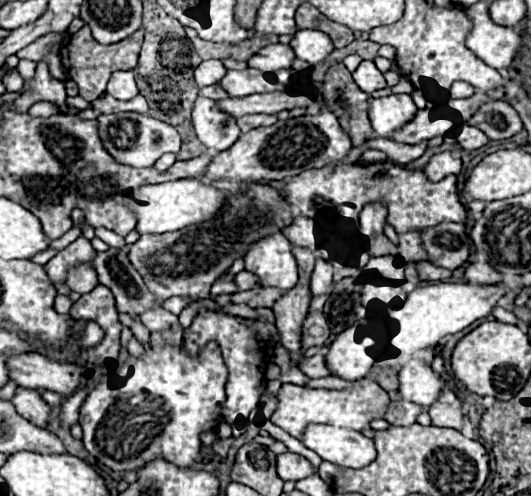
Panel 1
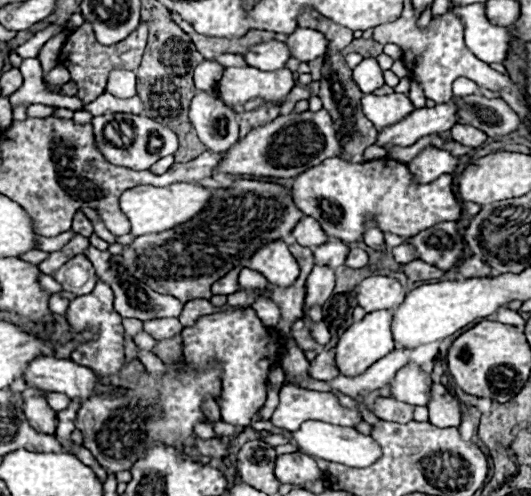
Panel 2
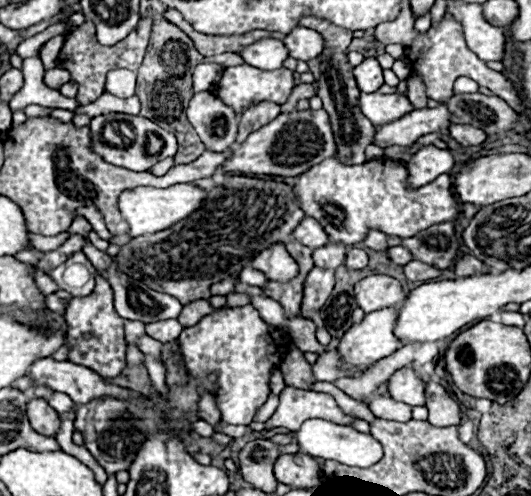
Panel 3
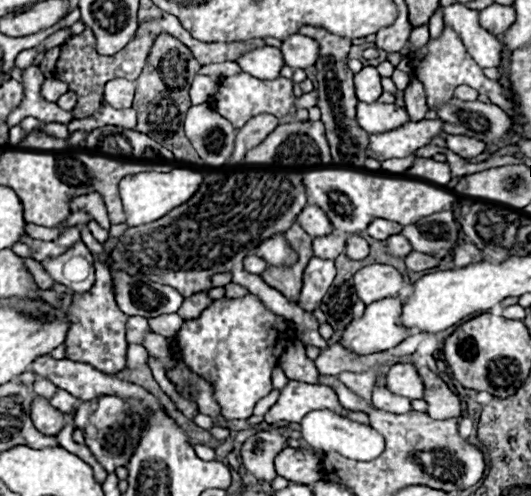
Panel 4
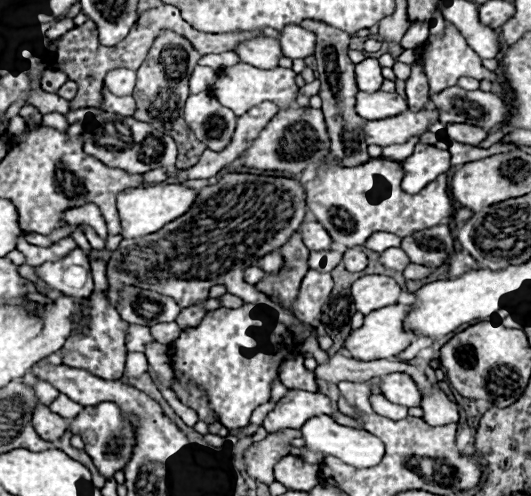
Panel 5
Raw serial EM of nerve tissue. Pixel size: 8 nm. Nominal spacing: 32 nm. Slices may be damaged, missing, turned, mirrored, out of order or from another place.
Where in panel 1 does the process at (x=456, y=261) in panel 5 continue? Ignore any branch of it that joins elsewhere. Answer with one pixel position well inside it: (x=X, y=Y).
(x=479, y=273)

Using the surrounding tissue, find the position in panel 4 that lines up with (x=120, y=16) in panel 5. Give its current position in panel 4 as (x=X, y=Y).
(x=119, y=24)

